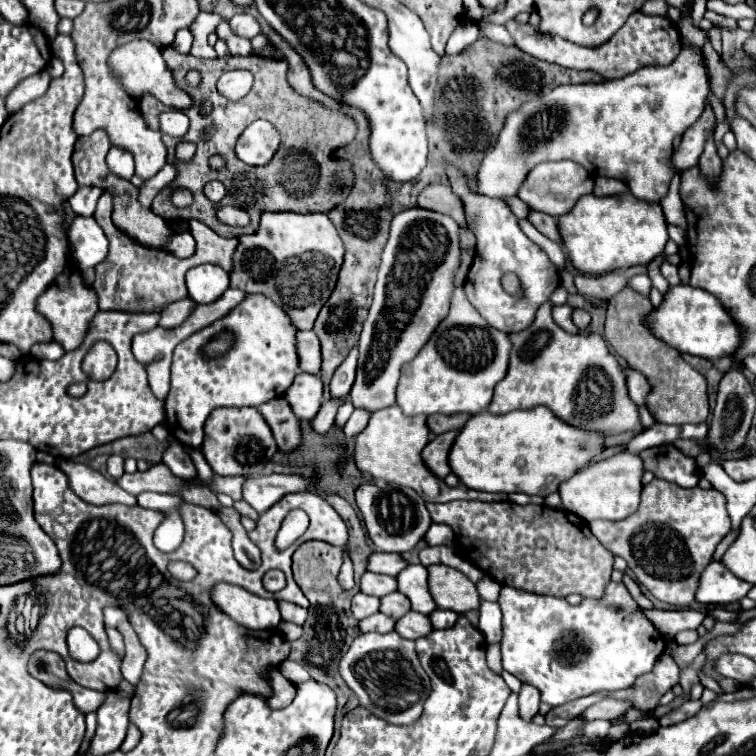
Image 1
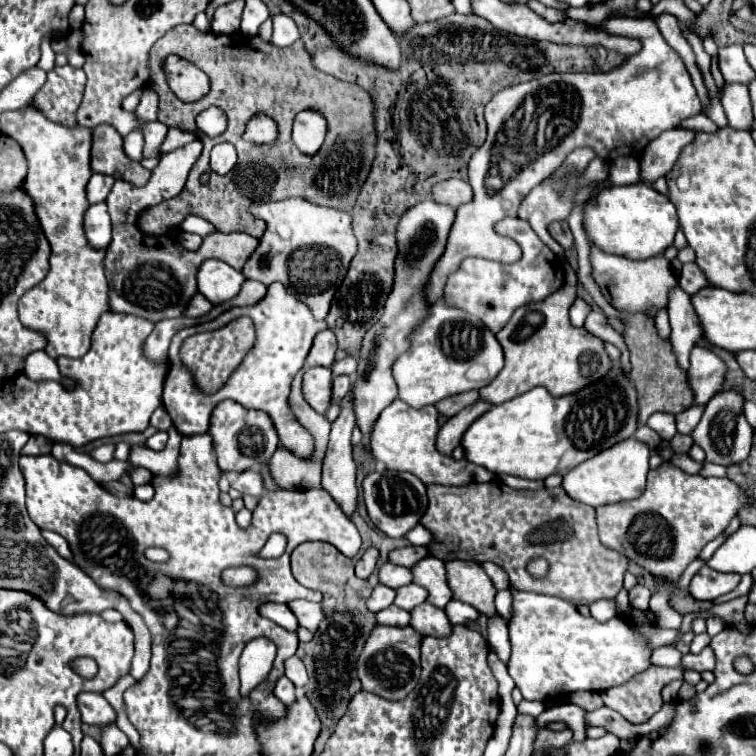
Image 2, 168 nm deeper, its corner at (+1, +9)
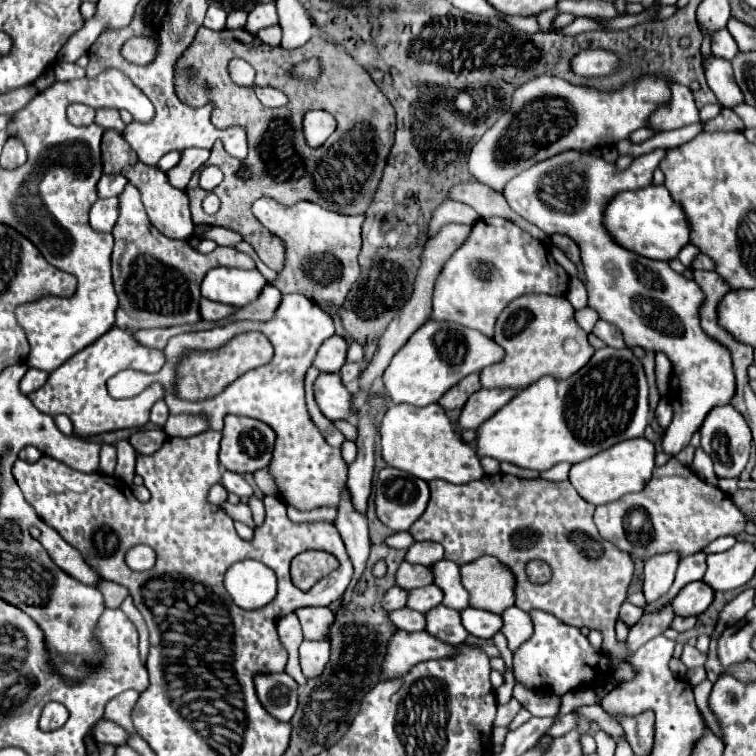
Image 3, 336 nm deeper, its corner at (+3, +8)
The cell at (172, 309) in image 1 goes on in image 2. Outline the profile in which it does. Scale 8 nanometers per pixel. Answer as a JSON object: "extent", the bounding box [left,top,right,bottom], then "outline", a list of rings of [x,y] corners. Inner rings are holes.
{"extent":[185,293,213,317],"outline":[[[195,293],[195,295],[191,297],[191,301],[189,301],[189,305],[185,307],[185,317],[201,317],[201,315],[205,315],[211,307],[213,307],[213,305],[211,305],[203,295]]]}

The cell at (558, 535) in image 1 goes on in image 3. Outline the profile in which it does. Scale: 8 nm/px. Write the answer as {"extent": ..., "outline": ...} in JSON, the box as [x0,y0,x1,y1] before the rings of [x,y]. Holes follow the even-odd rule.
{"extent":[409,474,633,660],"outline":[[[495,474],[495,476],[485,476],[483,480],[477,480],[477,482],[469,482],[469,484],[451,484],[451,482],[445,482],[445,480],[431,480],[429,482],[429,488],[431,488],[431,500],[429,500],[429,506],[425,510],[425,514],[409,528],[409,534],[415,538],[415,542],[423,542],[423,540],[433,540],[433,542],[439,542],[443,544],[445,548],[445,554],[449,560],[457,562],[459,566],[463,564],[469,564],[473,560],[477,560],[479,556],[495,556],[499,558],[505,566],[509,566],[515,576],[517,576],[517,608],[521,610],[543,610],[543,612],[549,612],[553,614],[555,618],[563,620],[565,624],[571,624],[571,626],[577,626],[577,628],[583,628],[587,626],[589,630],[599,630],[601,636],[603,636],[603,644],[601,644],[601,652],[607,656],[607,658],[619,658],[623,660],[625,658],[625,644],[619,644],[617,638],[615,638],[615,622],[617,622],[617,614],[619,614],[619,608],[621,608],[621,602],[625,602],[627,598],[627,588],[631,584],[631,578],[633,578],[633,560],[627,552],[619,550],[615,544],[603,540],[593,524],[593,512],[595,512],[595,506],[585,502],[577,490],[571,486],[569,480],[563,480],[563,482],[549,482],[549,480],[543,480],[543,478],[535,478],[535,480],[523,480],[523,478],[517,478],[517,476],[511,476],[511,474]],[[531,560],[543,560],[551,566],[551,580],[545,582],[545,584],[533,584],[525,572],[525,566],[527,562]]]}

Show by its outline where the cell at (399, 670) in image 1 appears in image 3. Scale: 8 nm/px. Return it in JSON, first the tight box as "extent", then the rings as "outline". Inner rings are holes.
{"extent":[381,630,459,680],"outline":[[[397,630],[389,640],[381,680],[397,678],[409,672],[419,662],[425,660],[445,660],[457,656],[459,648],[453,644],[445,644],[439,638],[427,632],[405,632]]]}

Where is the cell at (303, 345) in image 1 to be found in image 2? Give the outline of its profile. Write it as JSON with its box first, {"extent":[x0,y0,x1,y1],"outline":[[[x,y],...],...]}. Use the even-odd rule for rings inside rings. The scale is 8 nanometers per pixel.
{"extent":[307,329,335,367],"outline":[[[331,329],[319,331],[313,339],[313,347],[307,355],[307,365],[315,367],[315,365],[323,365],[323,367],[331,367],[333,363],[333,355],[335,355],[335,335]]]}

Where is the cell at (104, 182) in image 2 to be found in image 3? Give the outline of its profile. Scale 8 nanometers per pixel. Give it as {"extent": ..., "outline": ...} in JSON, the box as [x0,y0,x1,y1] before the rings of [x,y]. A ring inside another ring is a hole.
{"extent":[97,174,127,198],"outline":[[[103,174],[103,178],[97,184],[97,192],[101,198],[109,198],[109,196],[119,196],[123,192],[123,188],[127,186],[127,178],[123,174]]]}

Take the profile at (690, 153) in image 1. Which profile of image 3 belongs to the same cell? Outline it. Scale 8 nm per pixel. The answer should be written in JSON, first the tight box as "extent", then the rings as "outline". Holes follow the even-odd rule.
{"extent":[505,150,735,454],"outline":[[[565,150],[549,160],[541,160],[515,176],[505,186],[505,200],[519,216],[523,216],[527,222],[535,224],[545,234],[565,234],[573,238],[581,250],[581,262],[585,270],[587,280],[587,292],[589,292],[589,306],[599,312],[601,320],[615,324],[625,338],[627,348],[645,348],[651,352],[665,352],[665,356],[673,364],[673,376],[671,376],[671,388],[669,388],[669,402],[673,406],[673,420],[667,426],[665,438],[663,438],[663,450],[667,454],[677,454],[683,450],[691,436],[701,428],[705,416],[715,406],[725,406],[735,392],[735,376],[733,376],[733,362],[729,356],[729,350],[715,338],[703,332],[699,324],[699,310],[705,302],[703,290],[697,286],[695,280],[687,280],[685,276],[673,272],[667,262],[651,260],[645,256],[639,256],[623,246],[619,246],[609,232],[605,232],[603,224],[603,212],[607,204],[625,190],[639,190],[641,186],[649,186],[653,180],[653,170],[663,160],[665,150],[653,150],[649,154],[637,156],[629,168],[619,170],[615,164],[605,162],[601,156],[595,156],[593,152],[581,152],[581,150]]]}

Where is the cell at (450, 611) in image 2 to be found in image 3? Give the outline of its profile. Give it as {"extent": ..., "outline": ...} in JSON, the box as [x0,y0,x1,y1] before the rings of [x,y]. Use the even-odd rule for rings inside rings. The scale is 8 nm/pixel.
{"extent":[461,608,503,638],"outline":[[[467,608],[465,612],[461,612],[463,618],[463,626],[469,634],[477,636],[477,638],[493,638],[501,626],[503,626],[503,618],[499,614],[487,612],[487,610],[477,610],[477,608]]]}

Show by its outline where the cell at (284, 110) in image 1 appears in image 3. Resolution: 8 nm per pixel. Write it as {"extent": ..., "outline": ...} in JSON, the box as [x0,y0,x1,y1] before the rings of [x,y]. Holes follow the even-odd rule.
{"extent":[175,28,397,272],"outline":[[[199,28],[191,48],[187,48],[185,56],[181,56],[181,60],[177,62],[175,76],[177,96],[181,96],[185,104],[215,104],[211,120],[217,128],[245,128],[249,140],[247,164],[253,168],[255,174],[249,182],[237,178],[235,170],[241,166],[241,162],[229,156],[223,148],[223,142],[219,140],[213,146],[207,164],[215,164],[225,172],[225,180],[213,190],[221,198],[221,208],[215,216],[207,216],[203,212],[201,202],[207,192],[199,186],[199,176],[195,174],[187,186],[191,216],[195,224],[223,226],[239,232],[245,242],[253,246],[265,266],[281,272],[281,268],[285,266],[285,246],[253,216],[251,204],[257,198],[269,196],[283,206],[293,206],[301,200],[307,200],[339,214],[365,214],[367,206],[373,200],[373,194],[377,192],[377,184],[381,182],[383,168],[395,140],[397,124],[395,108],[389,98],[379,90],[369,72],[365,72],[365,68],[361,68],[349,54],[339,50],[335,44],[323,40],[321,36],[313,36],[305,46],[295,48],[293,52],[281,46],[267,46],[257,36],[245,30],[213,32],[209,28]],[[313,54],[323,58],[323,76],[317,82],[291,78],[289,70],[293,68],[293,64],[307,60]],[[233,58],[243,58],[255,68],[255,86],[277,86],[289,96],[289,104],[285,108],[265,108],[257,100],[253,88],[237,86],[227,72],[227,64]],[[203,82],[211,84],[211,92],[205,92]],[[309,110],[327,110],[337,120],[337,130],[319,148],[309,148],[303,136],[303,116]]]}

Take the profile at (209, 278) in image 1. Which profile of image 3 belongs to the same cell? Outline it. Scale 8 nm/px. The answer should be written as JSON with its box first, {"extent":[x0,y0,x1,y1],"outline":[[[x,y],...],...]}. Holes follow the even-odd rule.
{"extent":[201,268,267,306],"outline":[[[213,268],[205,274],[201,284],[201,294],[213,302],[229,304],[229,306],[245,306],[259,298],[267,280],[263,274],[253,270],[239,268]]]}

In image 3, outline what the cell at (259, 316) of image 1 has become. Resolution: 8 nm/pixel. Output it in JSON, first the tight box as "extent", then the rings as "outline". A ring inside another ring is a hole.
{"extent":[107,294,347,512],"outline":[[[289,294],[289,296],[283,296],[281,308],[277,308],[273,320],[265,324],[231,322],[227,326],[219,326],[219,328],[205,330],[205,332],[173,336],[169,344],[165,346],[167,362],[161,371],[156,374],[145,374],[137,370],[123,370],[107,382],[107,390],[113,398],[131,398],[143,392],[151,382],[159,382],[165,389],[164,401],[167,402],[171,414],[205,412],[211,420],[213,430],[219,430],[223,426],[223,418],[227,414],[249,416],[249,418],[257,418],[269,424],[277,434],[269,472],[277,484],[279,498],[285,504],[291,504],[293,508],[301,512],[321,508],[321,506],[337,508],[341,494],[345,490],[345,482],[347,482],[347,464],[341,458],[341,448],[333,448],[325,442],[319,428],[311,420],[307,404],[305,404],[305,372],[313,366],[313,358],[319,346],[323,344],[323,340],[333,336],[333,332],[335,328],[333,328],[331,316],[321,312],[315,302],[311,302],[309,298],[301,294]],[[249,330],[263,332],[273,344],[275,356],[267,366],[245,372],[233,384],[229,384],[221,392],[221,396],[213,396],[205,400],[203,404],[187,404],[175,394],[175,369],[187,350],[215,350],[215,348],[225,346],[233,336],[249,332]]]}

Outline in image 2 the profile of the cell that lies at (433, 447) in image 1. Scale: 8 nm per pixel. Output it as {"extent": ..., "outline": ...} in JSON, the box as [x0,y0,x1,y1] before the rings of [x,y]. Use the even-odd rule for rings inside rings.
{"extent":[437,399,491,455],"outline":[[[479,399],[479,403],[463,409],[461,413],[457,413],[455,417],[451,417],[437,433],[437,449],[443,453],[443,455],[451,455],[451,451],[459,445],[463,433],[467,431],[467,427],[479,417],[483,415],[487,409],[491,407],[491,403]]]}

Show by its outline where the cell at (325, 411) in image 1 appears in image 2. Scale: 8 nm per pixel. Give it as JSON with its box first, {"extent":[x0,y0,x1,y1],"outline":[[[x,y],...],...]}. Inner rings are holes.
{"extent":[331,375,351,403],"outline":[[[347,375],[335,377],[333,389],[331,389],[331,403],[339,403],[347,395],[349,389],[351,389],[351,377],[347,377]]]}

